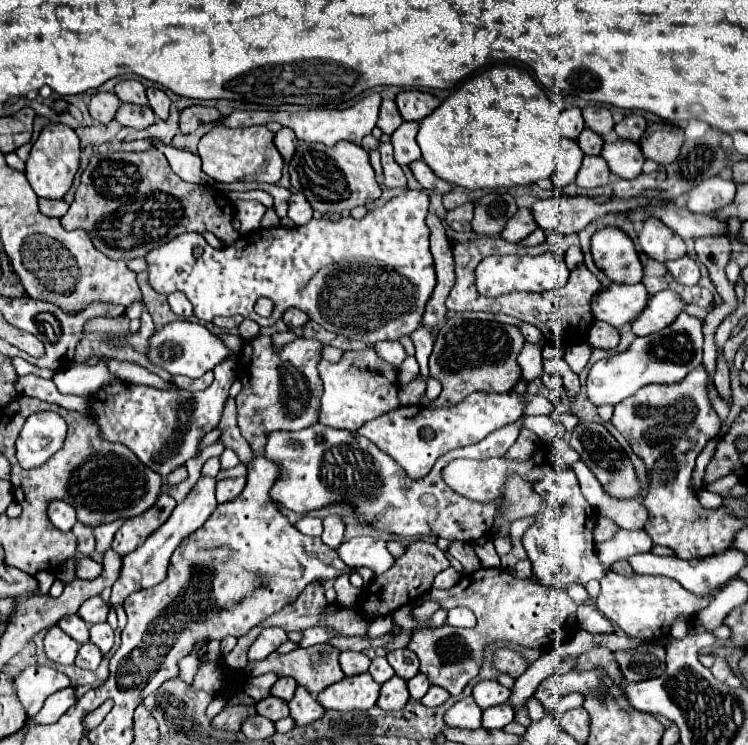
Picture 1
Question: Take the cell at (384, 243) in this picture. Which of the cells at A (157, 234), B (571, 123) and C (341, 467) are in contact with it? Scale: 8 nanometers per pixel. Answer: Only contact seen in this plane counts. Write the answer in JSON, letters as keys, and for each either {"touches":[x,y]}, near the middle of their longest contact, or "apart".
{"A":{"touches":[172,239]},"B":"apart","C":"apart"}

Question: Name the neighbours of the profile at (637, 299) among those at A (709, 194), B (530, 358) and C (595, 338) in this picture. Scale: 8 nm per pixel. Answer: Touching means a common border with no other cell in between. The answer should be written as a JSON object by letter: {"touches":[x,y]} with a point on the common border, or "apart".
{"A":"apart","B":"apart","C":{"touches":[607,323]}}

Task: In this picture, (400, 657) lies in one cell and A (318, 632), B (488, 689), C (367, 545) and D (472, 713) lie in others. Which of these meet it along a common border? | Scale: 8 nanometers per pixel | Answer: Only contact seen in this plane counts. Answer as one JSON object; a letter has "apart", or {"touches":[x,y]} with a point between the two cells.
{"A":"apart","B":"apart","C":"apart","D":"apart"}

